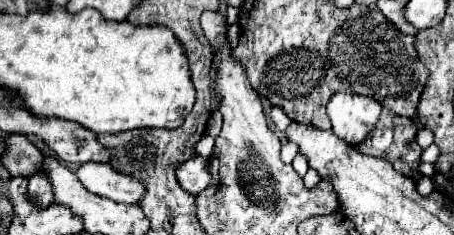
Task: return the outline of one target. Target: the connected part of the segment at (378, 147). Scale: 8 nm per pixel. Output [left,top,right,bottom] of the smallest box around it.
[351,107,423,181]

